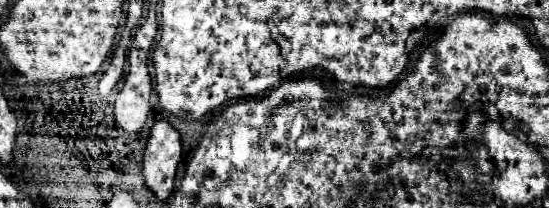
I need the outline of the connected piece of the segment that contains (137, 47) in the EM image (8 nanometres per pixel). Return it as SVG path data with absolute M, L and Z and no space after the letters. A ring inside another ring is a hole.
M148 19L146 23L140 25L138 33L132 39L132 47L128 53L128 75L126 75L126 83L120 89L116 101L114 101L114 117L116 117L115 126L122 127L126 133L138 133L148 115L150 115L150 95L152 95L152 77L148 71L148 53L152 47L156 35L156 19Z

